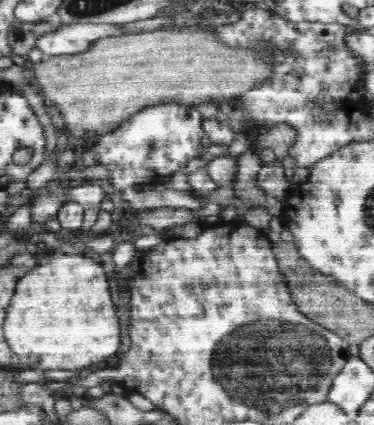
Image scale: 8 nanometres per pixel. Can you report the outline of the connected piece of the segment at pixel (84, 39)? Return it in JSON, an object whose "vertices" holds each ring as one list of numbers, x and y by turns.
{"vertices":[[61,24,37,41,44,56,78,55,87,52,98,40,124,35,121,24]]}

